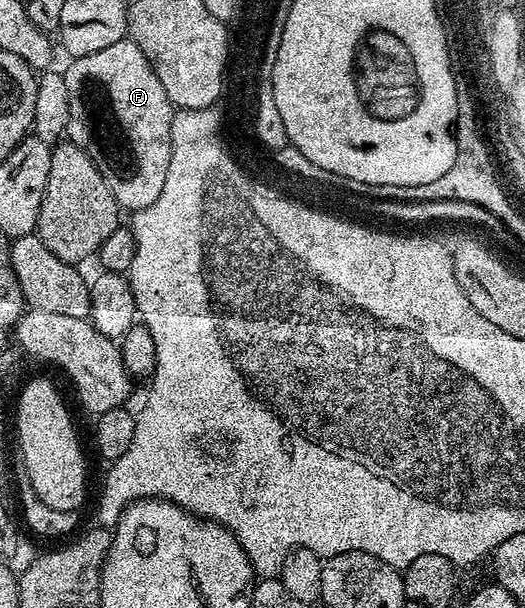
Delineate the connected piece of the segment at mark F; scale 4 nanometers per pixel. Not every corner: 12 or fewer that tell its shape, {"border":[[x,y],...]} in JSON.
{"border":[[125,39],[77,57],[67,140],[121,210],[170,171],[174,106]]}

